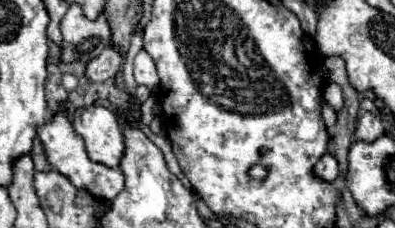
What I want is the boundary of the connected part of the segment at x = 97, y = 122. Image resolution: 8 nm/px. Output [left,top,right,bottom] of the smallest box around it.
[74,105,124,167]

